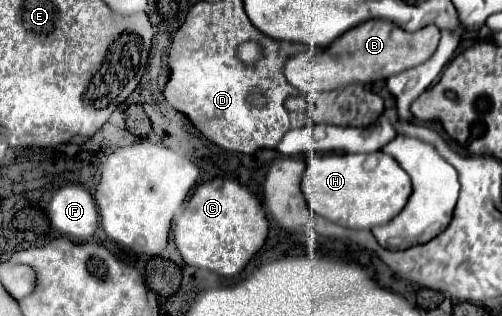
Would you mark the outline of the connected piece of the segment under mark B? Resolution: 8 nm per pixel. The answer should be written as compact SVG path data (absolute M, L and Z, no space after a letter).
M367 20L365 24L345 32L345 36L333 40L333 44L329 44L325 50L313 52L311 48L311 54L305 50L297 56L291 56L283 66L283 74L291 86L299 88L305 94L329 92L339 86L357 82L369 84L423 64L437 50L440 38L440 30L433 24L417 32L405 32L387 20Z

